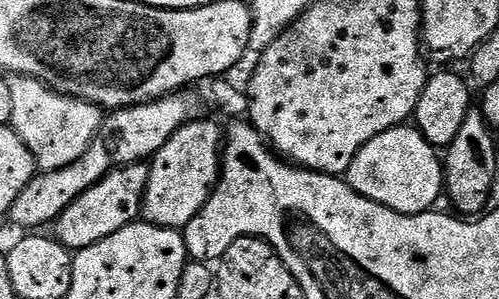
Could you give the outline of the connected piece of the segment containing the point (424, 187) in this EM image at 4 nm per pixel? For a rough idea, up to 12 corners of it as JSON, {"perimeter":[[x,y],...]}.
{"perimeter":[[411,125],[353,157],[345,182],[402,215],[432,210],[444,160]]}

